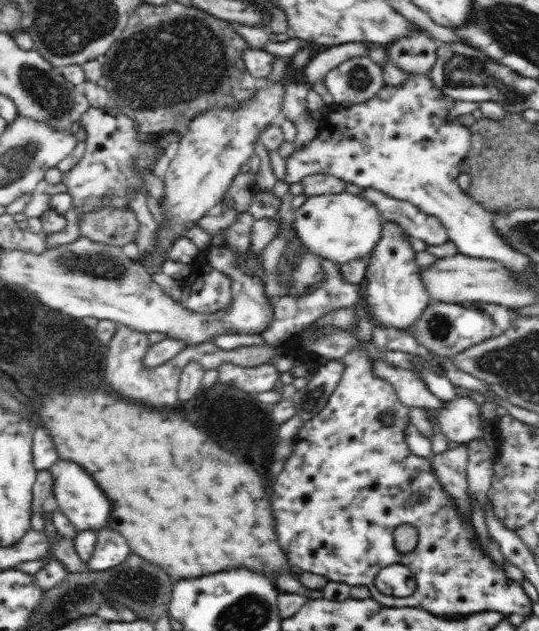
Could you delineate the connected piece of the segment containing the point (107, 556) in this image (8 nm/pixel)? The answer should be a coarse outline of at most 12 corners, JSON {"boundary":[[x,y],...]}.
{"boundary":[[115,530],[96,531],[88,568],[104,571],[131,554]]}

